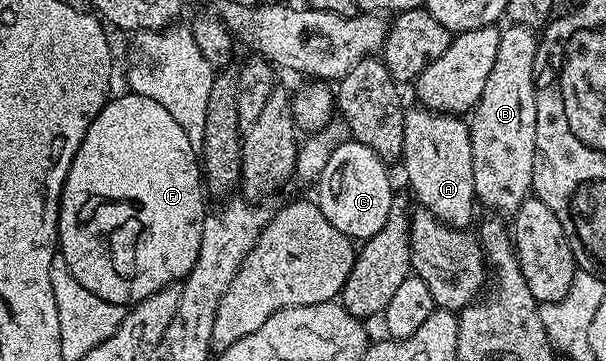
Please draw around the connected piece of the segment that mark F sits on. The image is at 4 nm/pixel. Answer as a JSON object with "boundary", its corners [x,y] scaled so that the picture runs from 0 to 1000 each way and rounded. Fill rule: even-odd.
{"boundary":[[[215,252],[205,255],[205,269],[185,266],[172,291],[168,307],[153,330],[147,363],[140,363],[140,385],[134,407],[127,407],[127,429],[111,476],[111,493],[104,510],[104,546],[97,554],[97,673],[96,698],[107,717],[117,759],[140,795],[140,806],[153,806],[167,828],[173,828],[188,845],[215,850],[223,837],[266,806],[274,789],[287,789],[300,781],[325,729],[325,706],[332,684],[332,640],[335,637],[335,546],[338,548],[338,515],[332,476],[332,446],[325,432],[325,416],[318,396],[312,396],[312,374],[299,363],[292,330],[259,285],[259,274],[246,274],[239,263],[226,263]]]}

